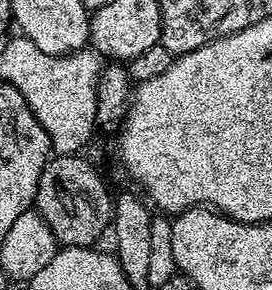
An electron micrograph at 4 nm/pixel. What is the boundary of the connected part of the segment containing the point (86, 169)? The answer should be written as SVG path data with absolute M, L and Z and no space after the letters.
M83 154L56 155L49 158L42 169L42 177L38 181L36 190L35 210L41 219L50 227L57 244L64 247L92 247L103 237L112 225L113 192L108 192L102 176L96 172L96 167L88 159L83 159Z

